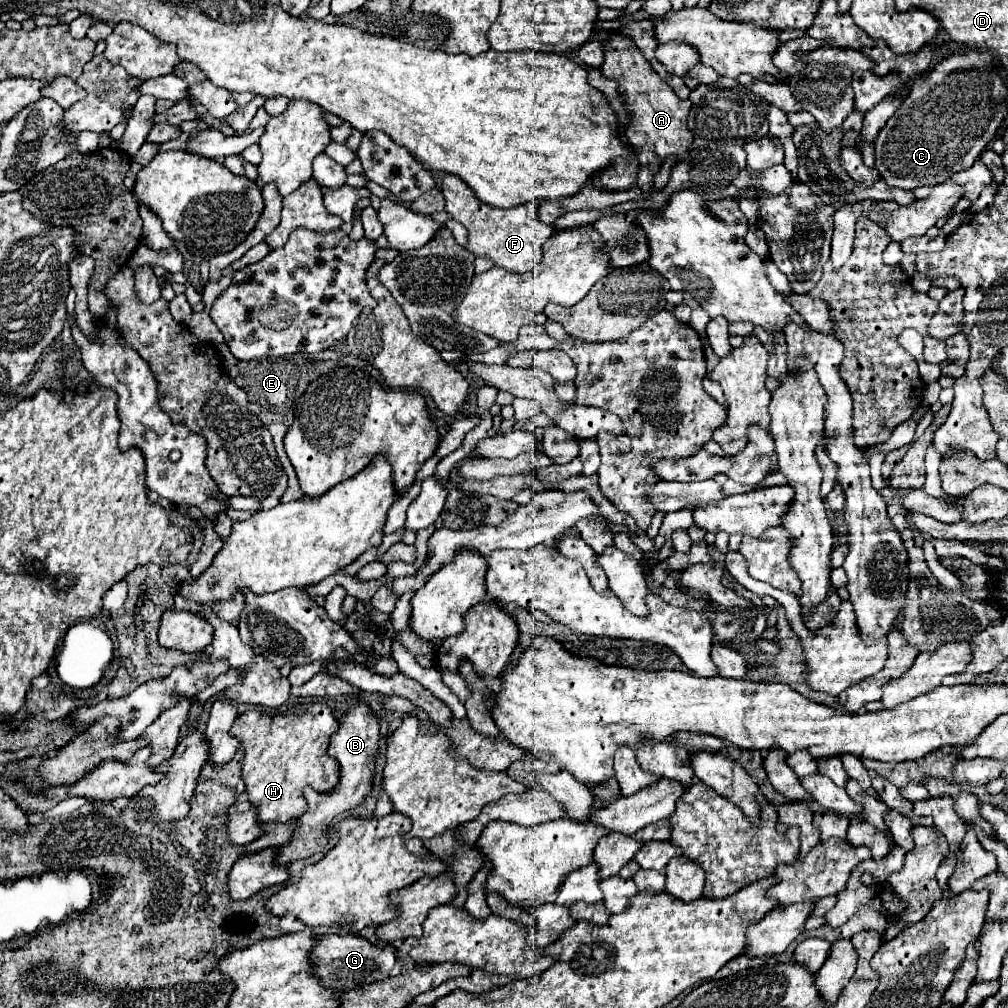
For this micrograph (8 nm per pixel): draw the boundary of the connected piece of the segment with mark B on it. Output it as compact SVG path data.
M363 701L351 705L339 719L339 731L331 735L331 745L329 745L329 755L337 759L339 763L339 783L331 793L319 793L313 789L305 791L305 799L309 803L309 809L303 817L295 819L297 831L293 839L281 847L279 851L279 863L287 865L295 859L305 859L311 857L313 853L319 853L325 849L329 843L331 831L333 831L333 819L347 809L359 807L365 797L371 793L373 787L373 777L375 777L375 759L379 753L379 721L373 715L371 707Z

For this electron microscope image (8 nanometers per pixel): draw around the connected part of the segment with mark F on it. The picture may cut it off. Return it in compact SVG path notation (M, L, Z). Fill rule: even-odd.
M447 173L443 177L443 185L441 185L441 193L445 197L445 211L459 221L461 225L467 227L469 231L469 245L467 249L473 255L483 255L489 257L491 261L495 261L495 265L505 267L507 271L513 273L527 273L533 271L543 257L543 243L553 235L553 227L543 223L537 215L539 209L539 201L531 201L531 203L523 203L511 209L499 209L499 207L491 207L483 201L479 201L473 193L473 189L467 187L467 183L457 177Z

